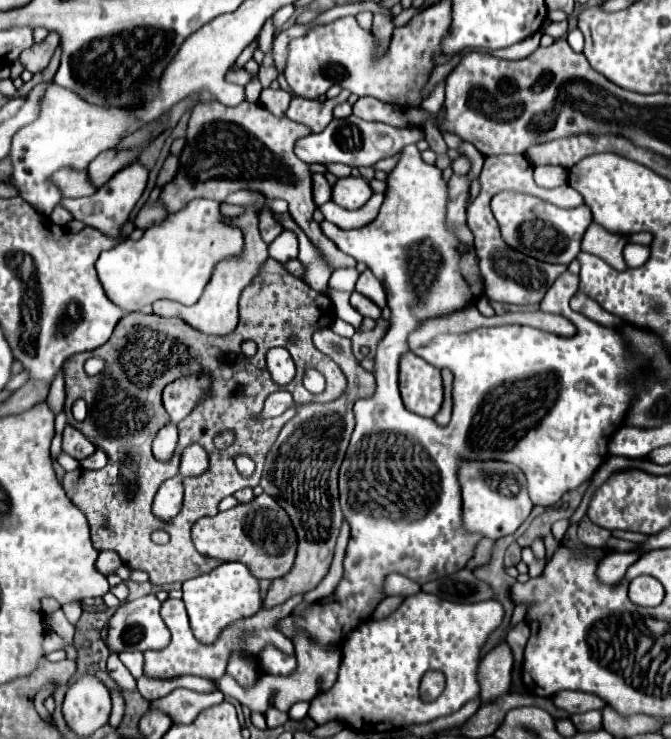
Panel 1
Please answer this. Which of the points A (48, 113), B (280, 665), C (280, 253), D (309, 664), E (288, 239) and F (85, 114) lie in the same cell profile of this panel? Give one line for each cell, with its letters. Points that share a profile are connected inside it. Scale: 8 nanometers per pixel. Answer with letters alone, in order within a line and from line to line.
A F
B
C E
D

